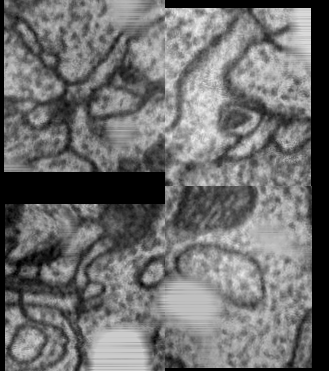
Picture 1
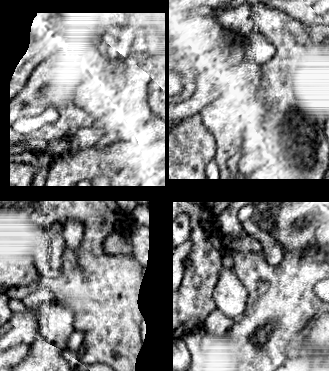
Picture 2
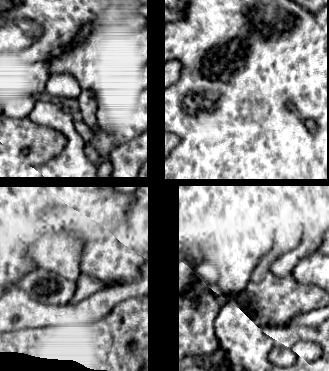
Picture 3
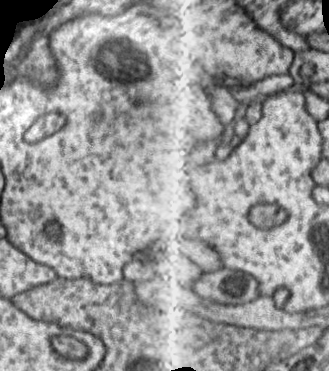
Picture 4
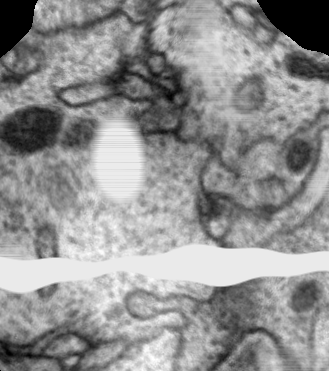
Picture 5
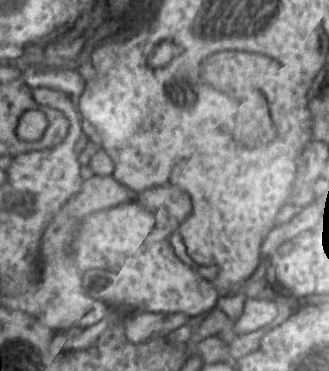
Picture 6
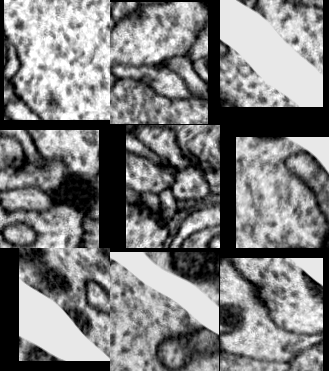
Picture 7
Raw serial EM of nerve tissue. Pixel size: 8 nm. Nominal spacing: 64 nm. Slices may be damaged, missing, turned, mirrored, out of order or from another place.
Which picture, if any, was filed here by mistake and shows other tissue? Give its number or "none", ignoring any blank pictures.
2

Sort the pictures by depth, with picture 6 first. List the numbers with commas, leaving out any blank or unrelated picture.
6, 1, 7, 3, 5, 4

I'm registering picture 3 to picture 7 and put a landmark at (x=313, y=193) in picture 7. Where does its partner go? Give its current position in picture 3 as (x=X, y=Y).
(x=135, y=164)

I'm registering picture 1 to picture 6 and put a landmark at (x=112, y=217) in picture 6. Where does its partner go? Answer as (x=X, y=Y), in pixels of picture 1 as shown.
(x=248, y=52)

